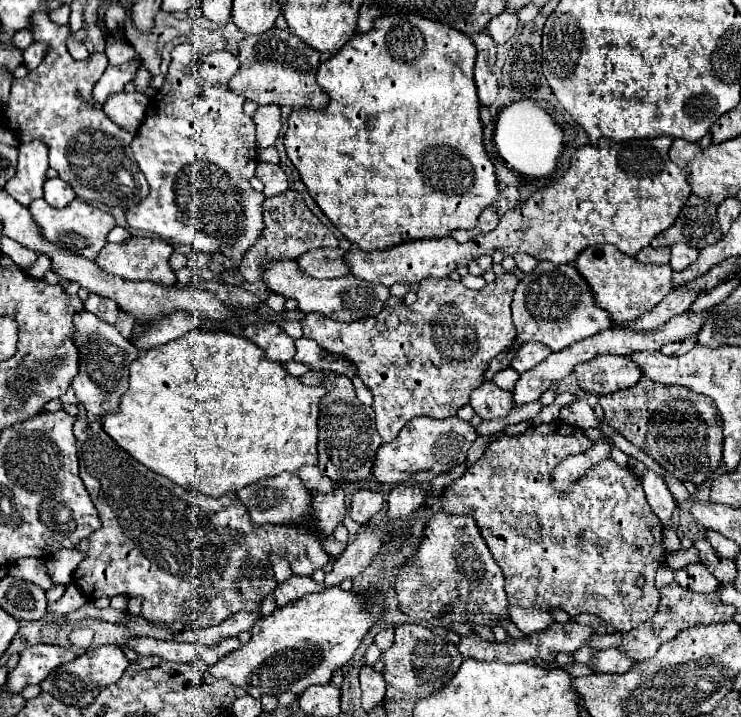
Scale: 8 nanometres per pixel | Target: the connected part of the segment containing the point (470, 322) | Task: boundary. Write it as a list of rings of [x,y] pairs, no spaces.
[[[510,273],[496,277],[480,291],[472,291],[450,277],[428,277],[420,281],[416,293],[418,299],[412,305],[398,303],[396,307],[384,307],[378,315],[352,323],[340,323],[320,313],[308,313],[302,319],[302,329],[304,337],[314,339],[328,353],[346,357],[356,365],[358,377],[374,395],[372,409],[376,413],[376,431],[384,443],[390,443],[398,437],[400,429],[418,415],[428,415],[432,419],[456,415],[456,411],[468,403],[470,393],[484,383],[488,363],[516,339],[516,329],[510,317],[510,303],[516,285],[518,279]]]

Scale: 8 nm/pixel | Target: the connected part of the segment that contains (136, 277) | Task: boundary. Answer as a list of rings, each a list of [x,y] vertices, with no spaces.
[[[132,237],[132,239],[128,239],[128,243],[122,243],[122,245],[108,243],[108,247],[104,247],[104,251],[100,251],[100,255],[96,257],[96,263],[106,273],[118,275],[118,277],[128,279],[128,281],[152,281],[152,283],[158,283],[162,287],[172,287],[172,285],[176,285],[176,275],[168,265],[172,251],[174,251],[172,245],[164,243],[164,239]]]

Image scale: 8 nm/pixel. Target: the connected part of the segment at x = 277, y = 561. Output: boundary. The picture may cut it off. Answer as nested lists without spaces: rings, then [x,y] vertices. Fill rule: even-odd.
[[[272,554],[270,555],[270,562],[272,563],[274,576],[278,583],[286,581],[292,575],[289,563],[282,559],[282,557]]]

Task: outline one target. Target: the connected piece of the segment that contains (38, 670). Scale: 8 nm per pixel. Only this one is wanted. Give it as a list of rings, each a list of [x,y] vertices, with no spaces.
[[[32,645],[20,653],[20,661],[14,667],[14,671],[8,673],[6,679],[6,693],[20,695],[26,685],[38,685],[42,683],[52,669],[56,669],[62,663],[72,661],[76,655],[72,649],[56,647],[56,645]]]

